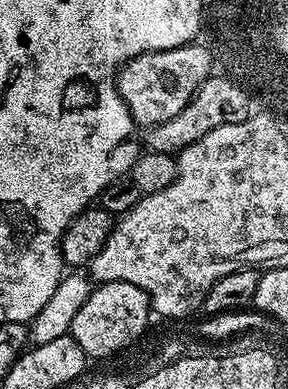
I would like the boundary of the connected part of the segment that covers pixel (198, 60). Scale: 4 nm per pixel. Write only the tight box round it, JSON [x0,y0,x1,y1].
[115,42,213,126]

